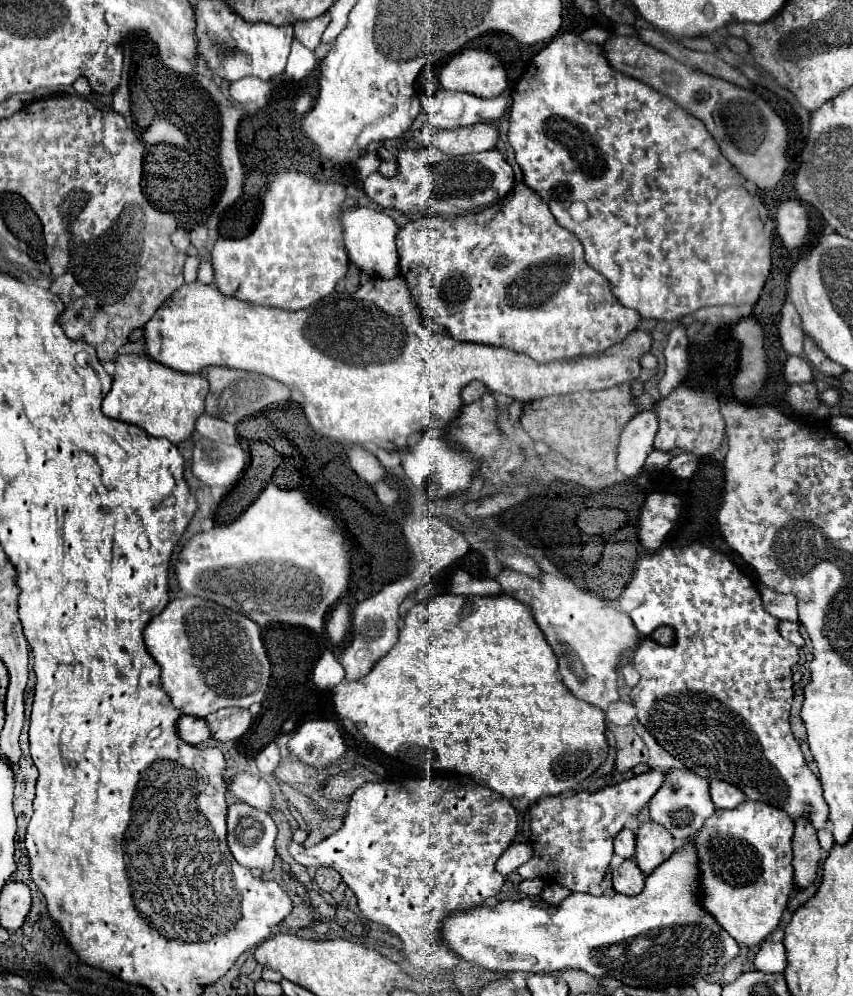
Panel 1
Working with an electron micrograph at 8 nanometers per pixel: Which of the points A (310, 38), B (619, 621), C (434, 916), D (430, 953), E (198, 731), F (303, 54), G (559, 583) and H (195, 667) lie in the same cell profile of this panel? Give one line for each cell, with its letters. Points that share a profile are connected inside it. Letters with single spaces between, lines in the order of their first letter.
A
B G
C D
E
F
H

